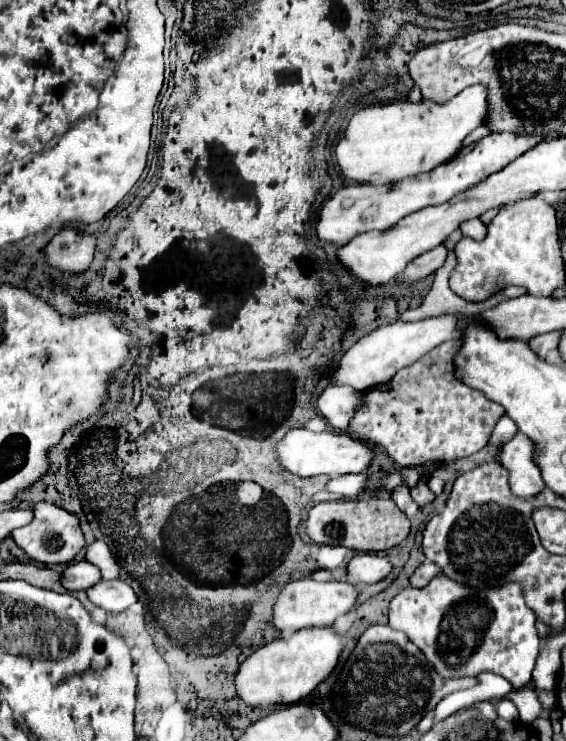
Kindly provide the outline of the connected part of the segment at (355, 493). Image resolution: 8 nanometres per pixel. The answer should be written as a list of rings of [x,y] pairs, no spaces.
[[[359,473],[359,475],[341,475],[341,477],[333,477],[327,487],[327,491],[335,491],[335,493],[343,493],[347,497],[359,497],[365,495],[369,491],[367,485],[367,475]]]

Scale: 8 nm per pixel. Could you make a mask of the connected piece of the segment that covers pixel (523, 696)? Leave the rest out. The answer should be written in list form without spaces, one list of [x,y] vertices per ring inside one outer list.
[[[534,681],[527,684],[521,691],[511,691],[507,695],[507,699],[511,699],[519,712],[519,720],[524,723],[524,720],[535,720],[542,712],[542,706],[538,696],[534,691]]]

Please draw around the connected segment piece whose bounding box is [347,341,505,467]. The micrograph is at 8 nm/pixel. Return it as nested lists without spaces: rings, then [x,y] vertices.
[[[445,341],[411,367],[401,369],[389,383],[365,391],[363,405],[347,433],[371,441],[399,467],[415,467],[427,461],[449,463],[481,451],[505,411],[481,391],[457,381],[453,361],[459,349],[461,341]]]

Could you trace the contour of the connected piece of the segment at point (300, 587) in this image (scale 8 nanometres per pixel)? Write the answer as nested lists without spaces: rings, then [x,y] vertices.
[[[313,579],[291,581],[285,585],[279,599],[275,601],[273,625],[283,635],[295,633],[297,629],[303,629],[303,627],[329,627],[335,623],[335,619],[339,615],[347,613],[355,605],[357,597],[359,597],[359,589],[355,585],[343,583],[343,581],[329,581],[329,583],[321,583],[321,581],[313,581]]]

